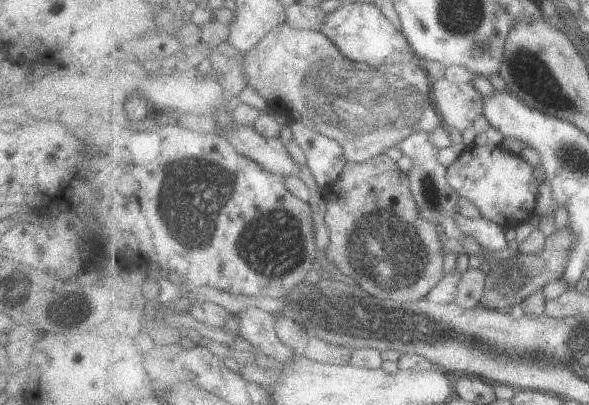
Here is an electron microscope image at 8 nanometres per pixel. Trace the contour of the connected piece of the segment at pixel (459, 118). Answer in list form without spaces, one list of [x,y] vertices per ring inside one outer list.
[[[442,76],[432,82],[432,88],[437,110],[448,132],[453,130],[461,134],[470,130],[486,112],[484,96],[471,80],[456,83]]]

